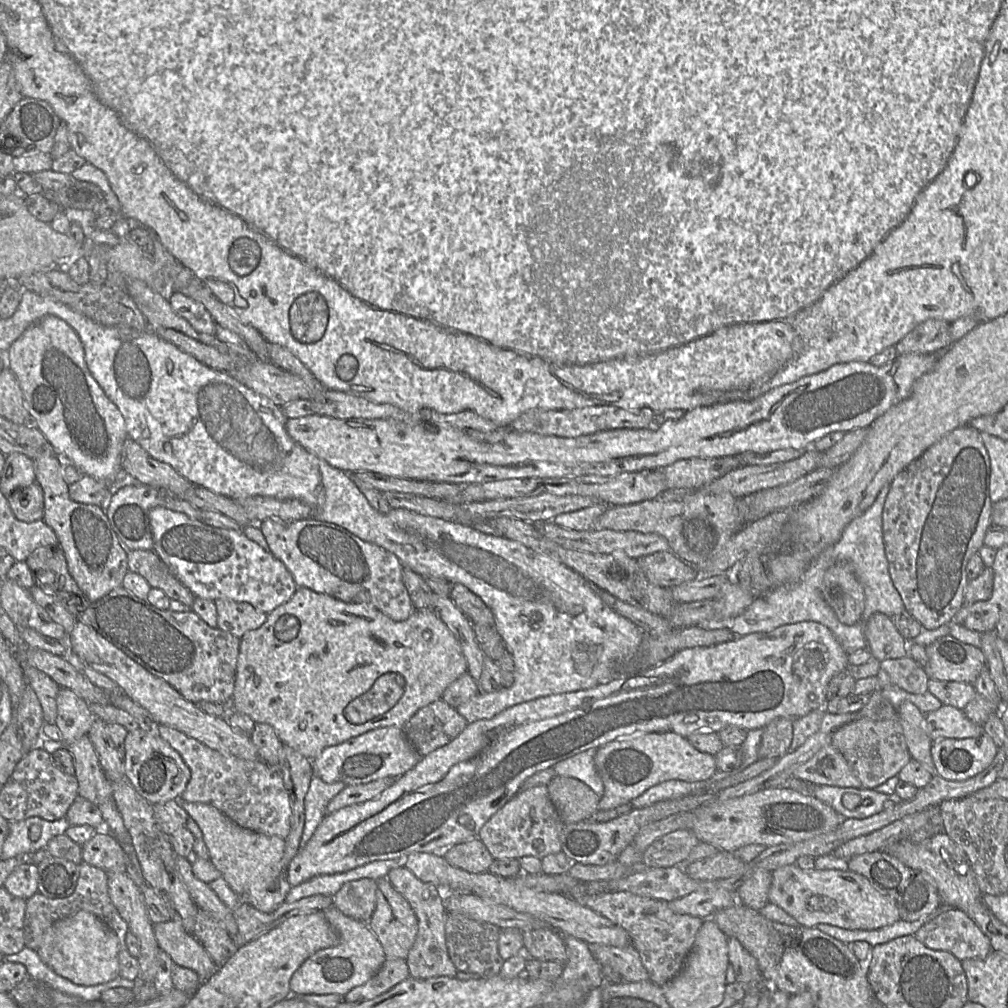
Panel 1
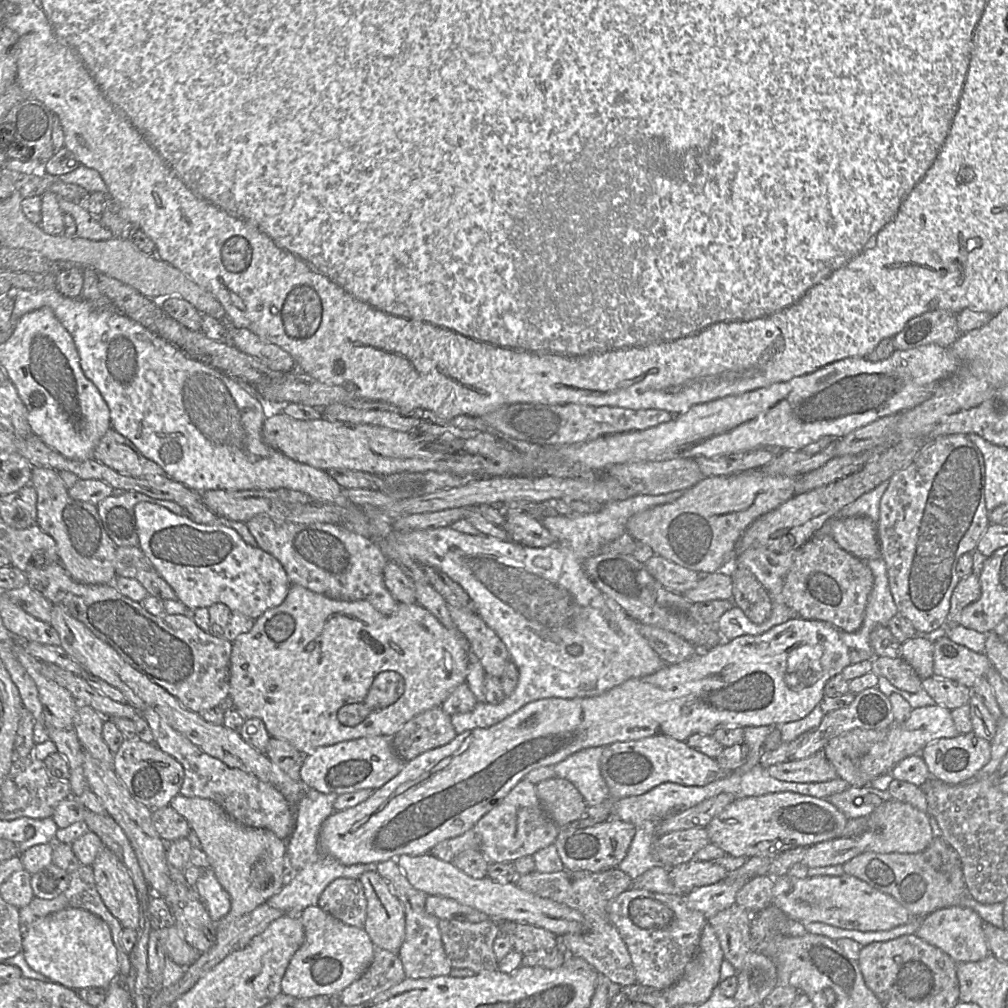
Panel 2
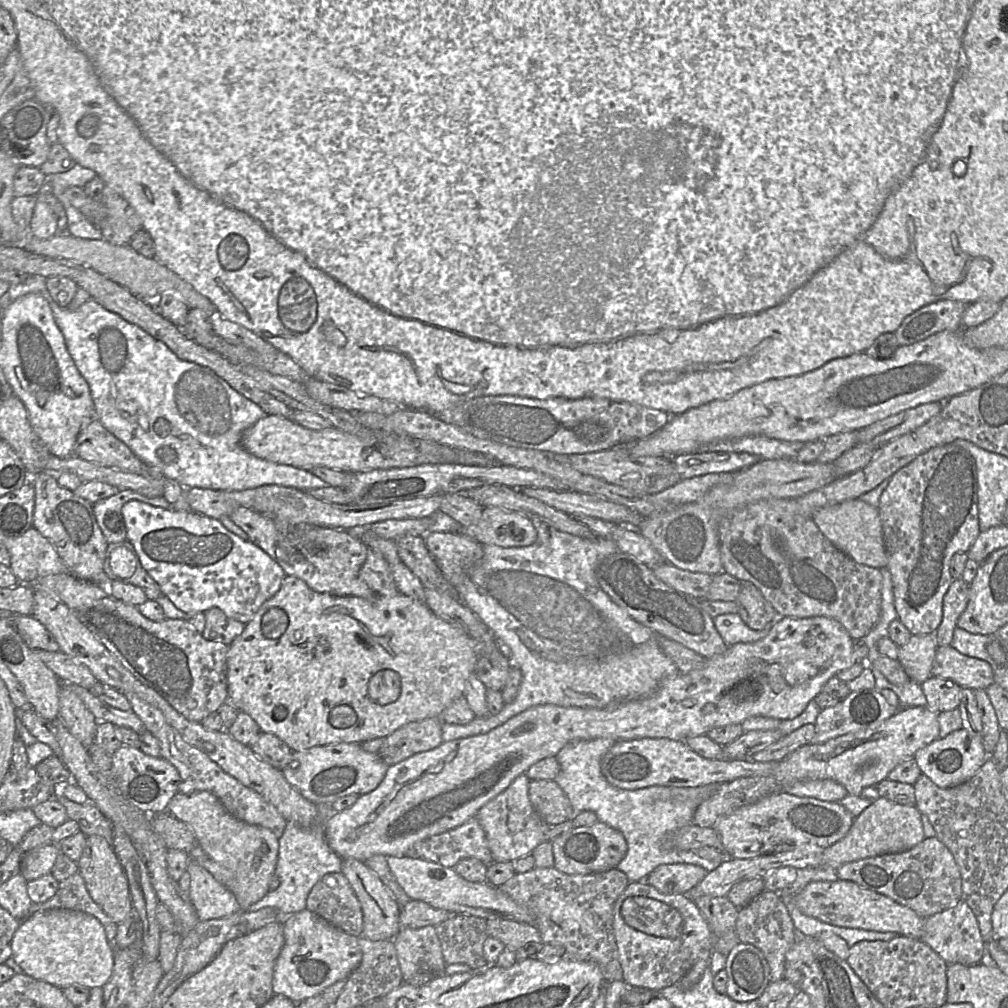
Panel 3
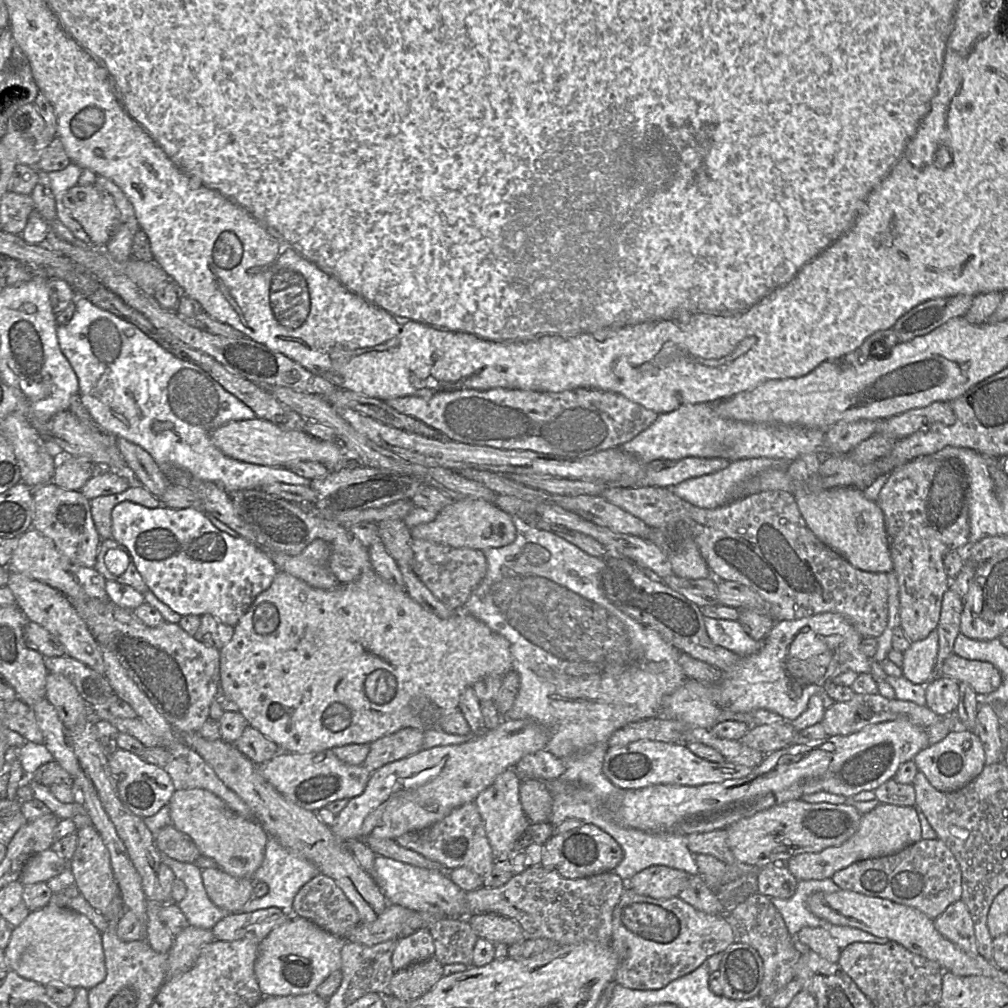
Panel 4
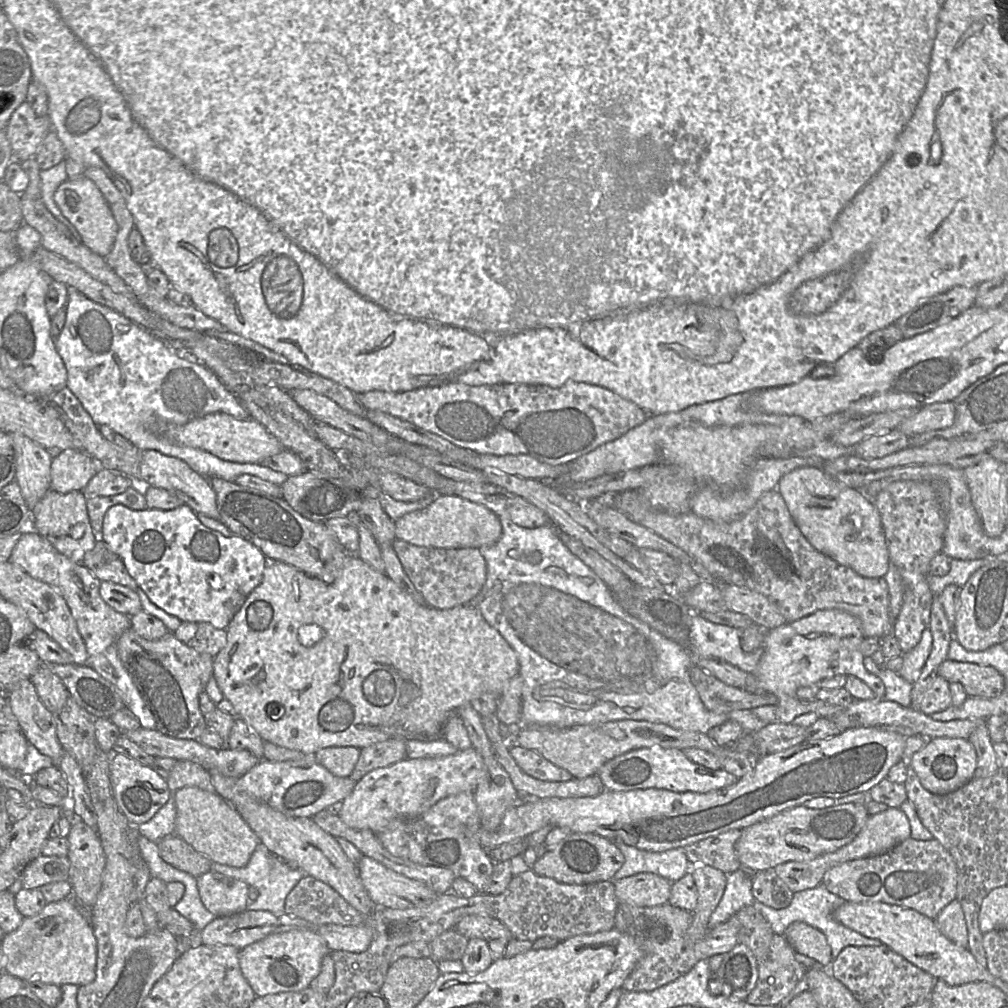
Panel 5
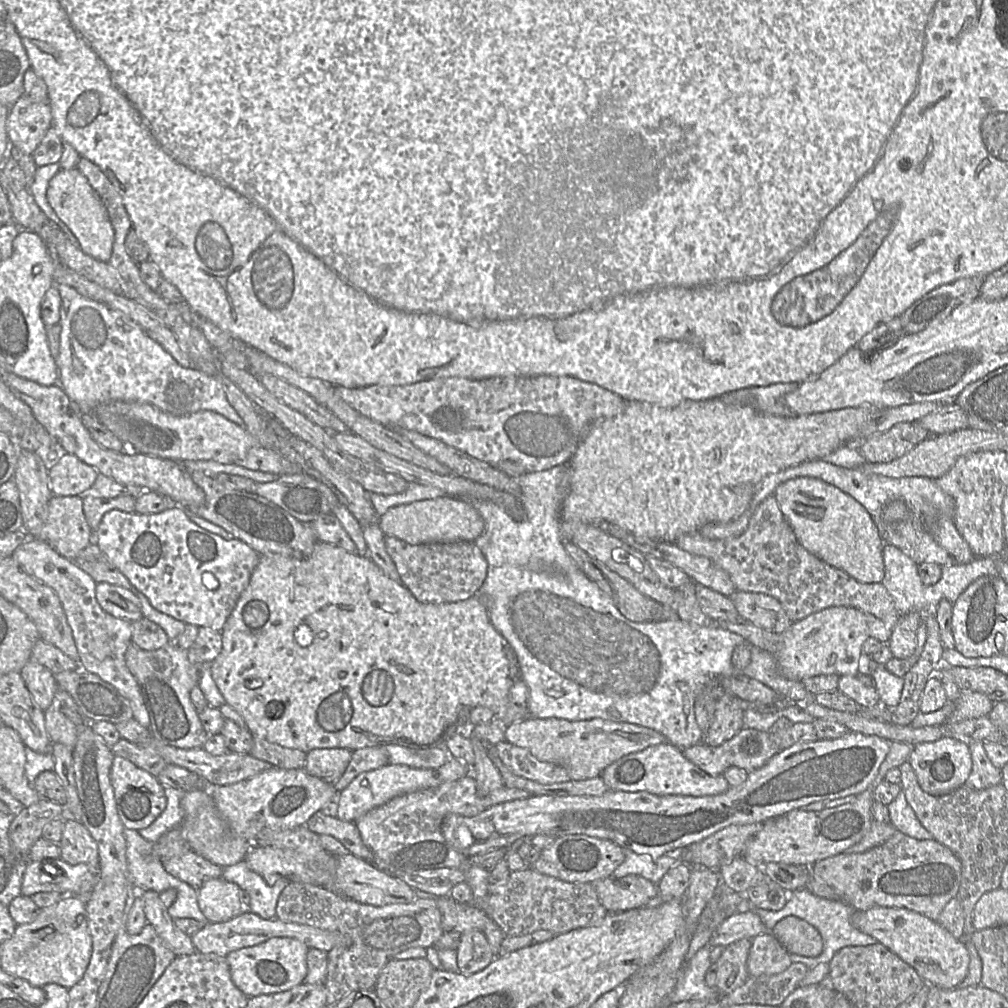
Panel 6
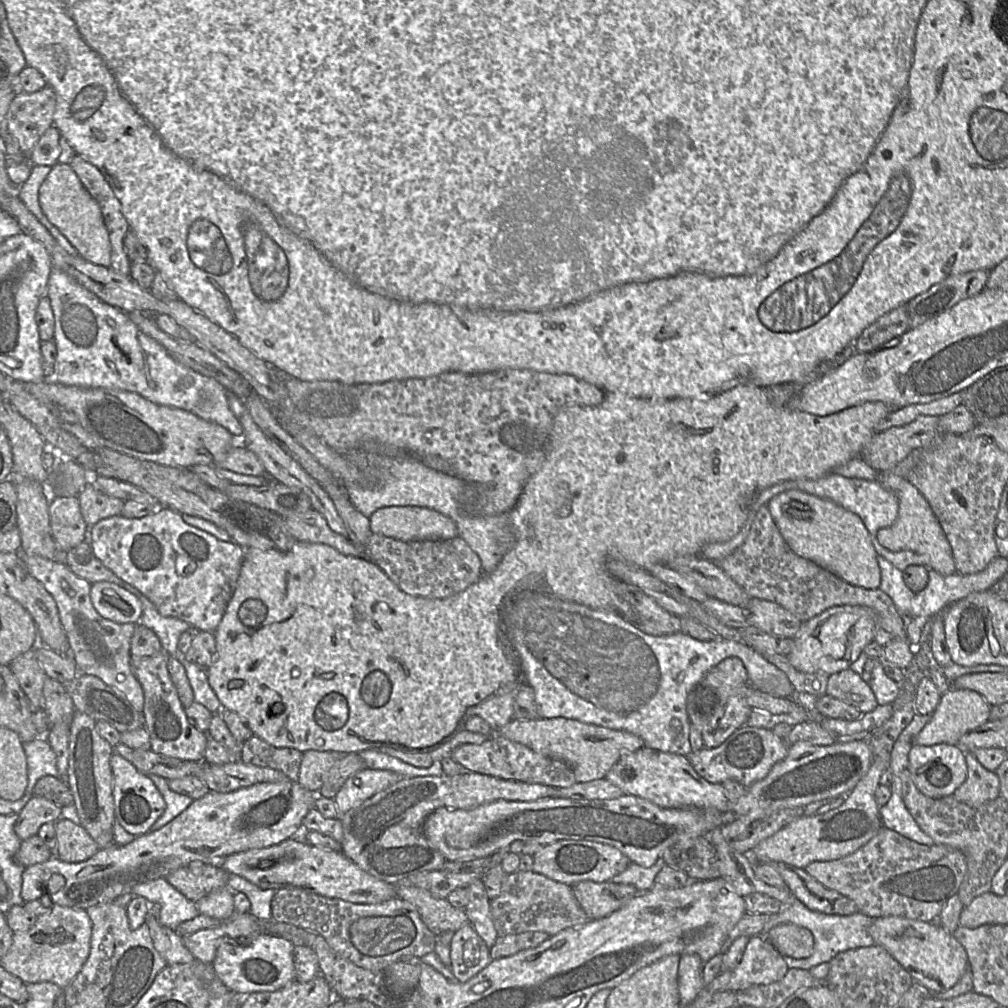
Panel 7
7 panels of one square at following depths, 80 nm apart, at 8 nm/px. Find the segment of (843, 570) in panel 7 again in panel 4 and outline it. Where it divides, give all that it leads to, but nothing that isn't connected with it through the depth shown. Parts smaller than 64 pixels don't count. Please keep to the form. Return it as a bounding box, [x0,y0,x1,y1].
[787,453,892,573]

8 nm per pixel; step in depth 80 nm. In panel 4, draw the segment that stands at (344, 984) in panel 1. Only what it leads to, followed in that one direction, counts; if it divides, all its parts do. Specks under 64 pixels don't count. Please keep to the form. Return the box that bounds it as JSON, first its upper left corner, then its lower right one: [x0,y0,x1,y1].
[254,915,345,996]

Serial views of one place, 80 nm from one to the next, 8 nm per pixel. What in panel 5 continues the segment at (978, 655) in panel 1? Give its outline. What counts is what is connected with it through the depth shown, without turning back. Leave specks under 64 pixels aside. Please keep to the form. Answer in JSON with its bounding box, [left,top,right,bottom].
[938,659,1005,698]

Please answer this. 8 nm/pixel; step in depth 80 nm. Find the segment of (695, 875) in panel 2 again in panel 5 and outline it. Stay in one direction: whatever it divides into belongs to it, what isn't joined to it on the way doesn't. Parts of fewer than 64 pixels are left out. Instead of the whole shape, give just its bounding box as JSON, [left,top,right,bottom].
[614,872,672,907]

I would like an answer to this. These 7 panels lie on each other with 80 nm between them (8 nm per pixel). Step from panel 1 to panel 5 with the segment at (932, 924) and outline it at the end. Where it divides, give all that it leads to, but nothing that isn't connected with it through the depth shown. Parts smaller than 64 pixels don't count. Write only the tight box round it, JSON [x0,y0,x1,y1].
[934,899,968,948]

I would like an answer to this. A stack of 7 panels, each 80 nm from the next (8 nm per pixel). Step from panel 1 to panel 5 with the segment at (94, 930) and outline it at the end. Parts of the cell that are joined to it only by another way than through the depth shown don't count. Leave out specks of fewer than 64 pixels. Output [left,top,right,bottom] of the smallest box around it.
[1,898,96,986]

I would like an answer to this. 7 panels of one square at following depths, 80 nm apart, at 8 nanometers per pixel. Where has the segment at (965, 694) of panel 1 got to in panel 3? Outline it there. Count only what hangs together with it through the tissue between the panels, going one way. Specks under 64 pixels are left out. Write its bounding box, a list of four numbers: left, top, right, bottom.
[921,676,962,713]

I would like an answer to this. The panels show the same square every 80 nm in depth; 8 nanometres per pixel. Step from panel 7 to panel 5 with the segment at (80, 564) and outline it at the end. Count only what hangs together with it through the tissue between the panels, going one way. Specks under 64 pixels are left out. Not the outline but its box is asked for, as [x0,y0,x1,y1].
[82,539,138,588]

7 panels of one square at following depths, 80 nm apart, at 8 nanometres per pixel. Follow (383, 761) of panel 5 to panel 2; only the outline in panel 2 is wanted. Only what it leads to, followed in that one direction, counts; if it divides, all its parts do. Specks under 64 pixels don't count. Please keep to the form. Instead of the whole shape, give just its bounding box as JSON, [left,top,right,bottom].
[392,706,457,761]

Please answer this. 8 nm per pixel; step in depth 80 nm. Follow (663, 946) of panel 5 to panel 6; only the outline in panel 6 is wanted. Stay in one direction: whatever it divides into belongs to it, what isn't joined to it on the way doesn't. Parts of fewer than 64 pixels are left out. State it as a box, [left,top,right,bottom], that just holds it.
[709,909,766,946]

